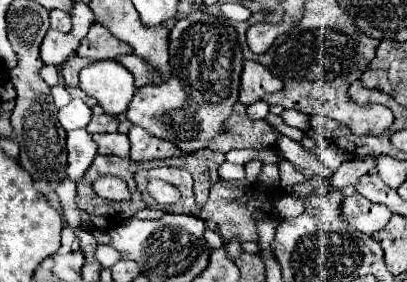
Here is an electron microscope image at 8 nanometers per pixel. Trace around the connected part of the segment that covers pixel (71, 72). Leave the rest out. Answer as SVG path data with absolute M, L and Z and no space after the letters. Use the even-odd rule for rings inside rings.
M70 55L64 63L62 63L62 79L66 81L68 87L78 87L78 71L82 67L90 65L92 61L86 59L86 57L80 57L78 55Z

